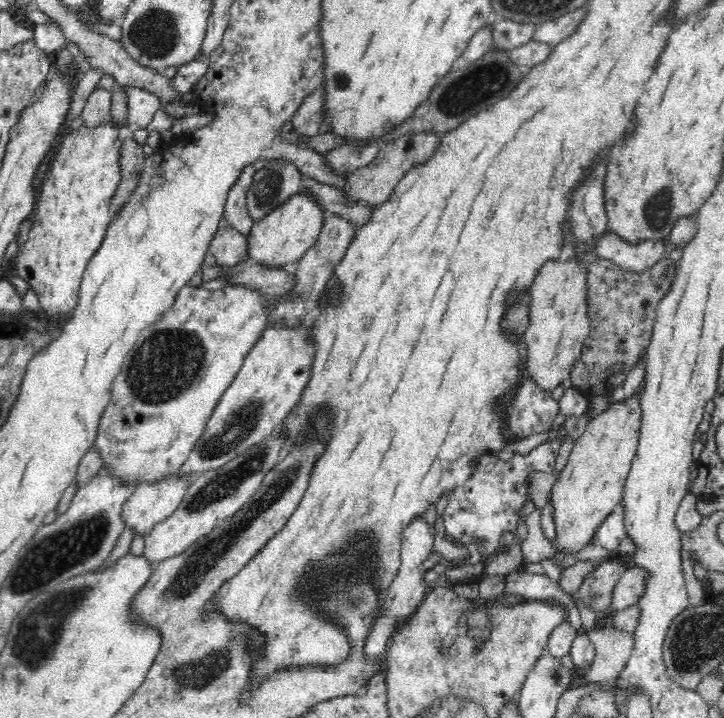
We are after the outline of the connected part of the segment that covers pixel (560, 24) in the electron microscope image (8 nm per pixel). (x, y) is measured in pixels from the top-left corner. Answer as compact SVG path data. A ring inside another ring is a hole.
M583 6L556 19L536 25L536 31L532 39L554 47L559 42L562 42L562 40L575 34L575 30L578 29L586 14L587 8Z

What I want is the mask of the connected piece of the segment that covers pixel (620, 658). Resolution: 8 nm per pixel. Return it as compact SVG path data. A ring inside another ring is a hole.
M606 627L586 634L595 646L594 660L580 679L582 686L590 682L602 682L618 678L632 649L631 632Z

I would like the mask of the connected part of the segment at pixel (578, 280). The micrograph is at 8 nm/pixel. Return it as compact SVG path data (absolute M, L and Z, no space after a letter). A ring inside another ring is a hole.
M566 252L558 261L546 261L530 288L527 328L523 336L523 343L527 346L525 368L530 378L547 391L552 391L565 378L569 378L574 363L581 355L583 342L589 335L590 319L586 314L586 272L587 265L576 259L574 254Z

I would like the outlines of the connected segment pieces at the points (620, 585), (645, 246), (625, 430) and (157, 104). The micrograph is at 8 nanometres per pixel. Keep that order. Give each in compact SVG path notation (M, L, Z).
M636 567L627 568L612 590L610 607L615 612L636 605L642 598L644 588L646 588L646 571Z
M607 231L593 246L593 255L614 261L629 271L642 272L667 256L664 242L646 239L640 243L627 243L622 237Z
M638 394L620 403L610 403L606 411L589 420L583 434L575 440L567 464L550 492L557 532L556 553L568 556L584 549L606 516L619 509L638 446L641 410Z
M131 86L126 90L127 98L127 122L126 125L131 131L136 132L146 129L152 122L154 114L161 107L161 100L157 93L150 92L149 89L136 88Z

